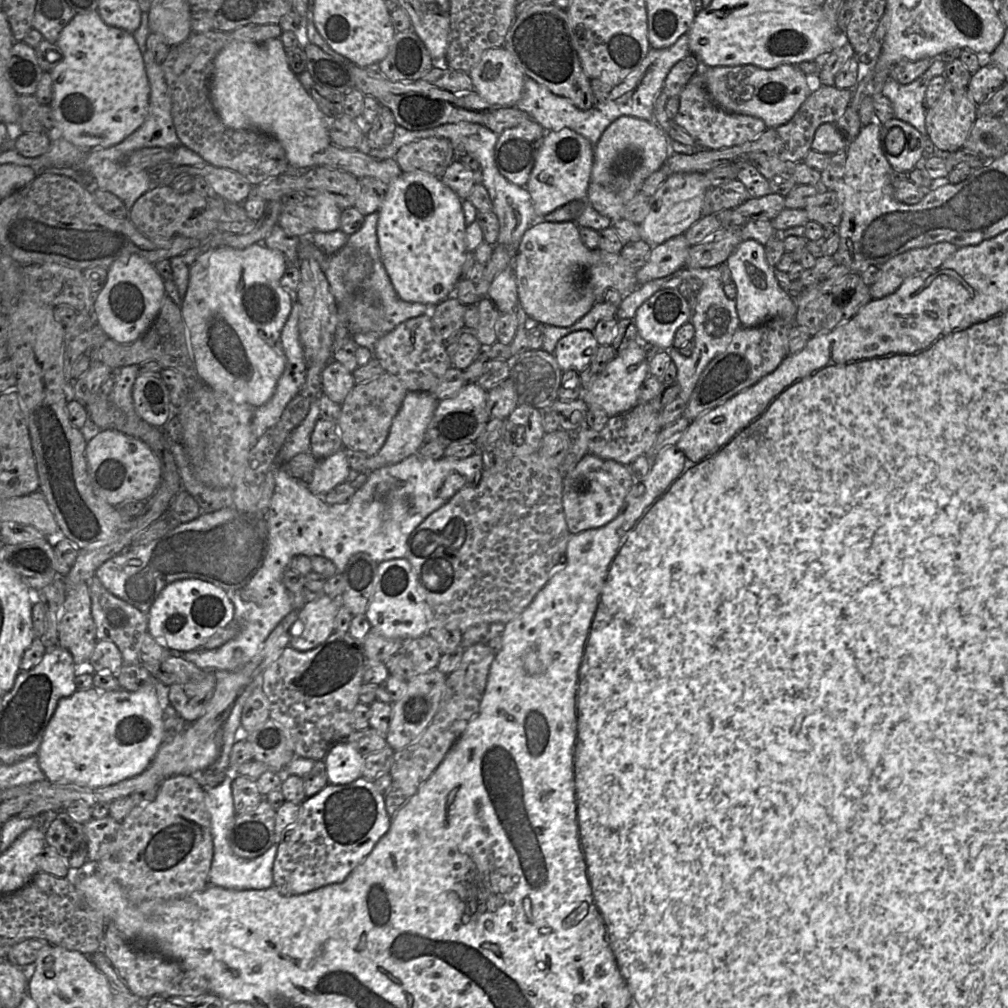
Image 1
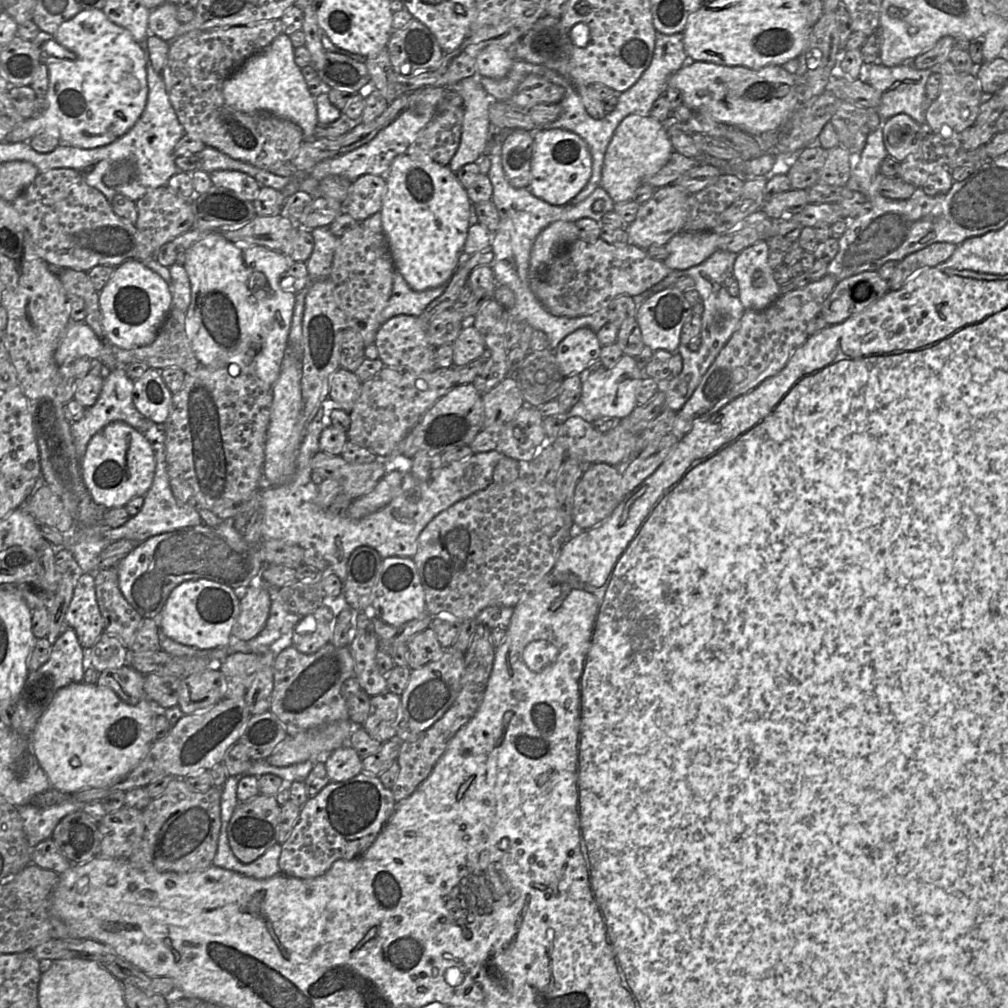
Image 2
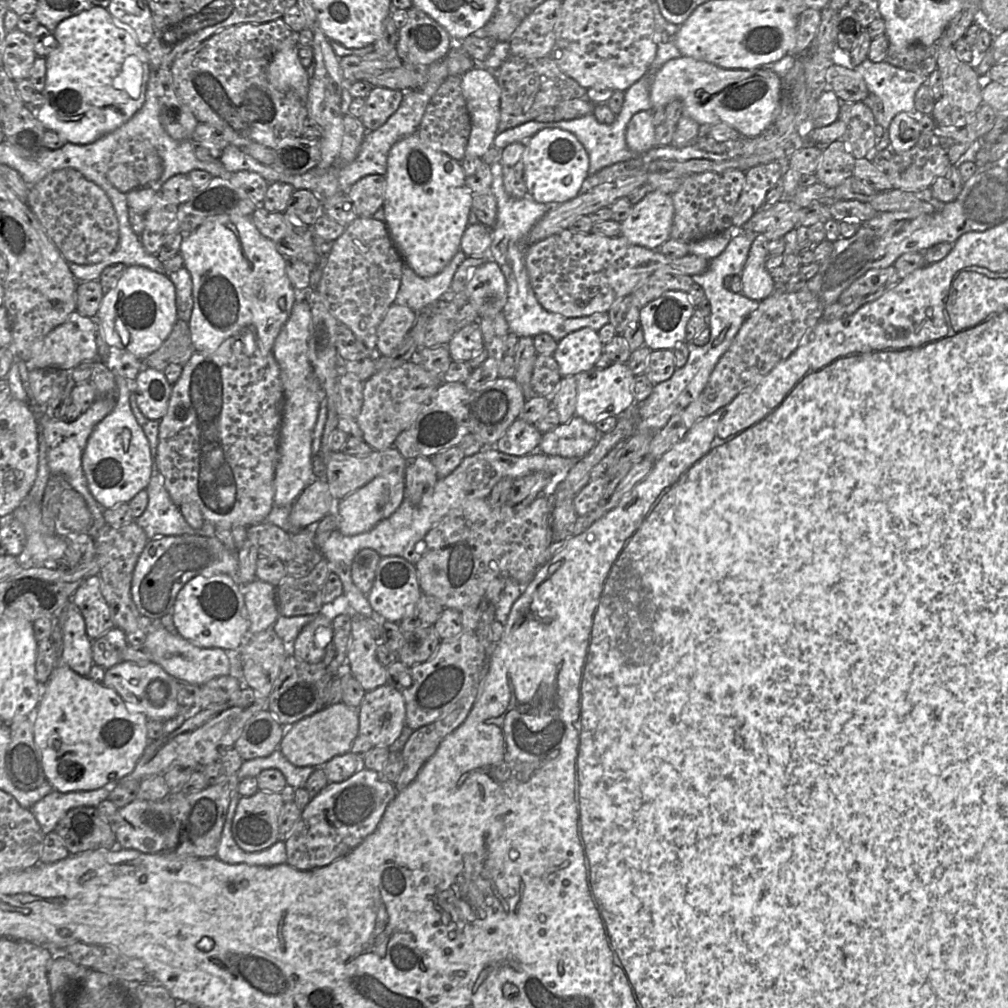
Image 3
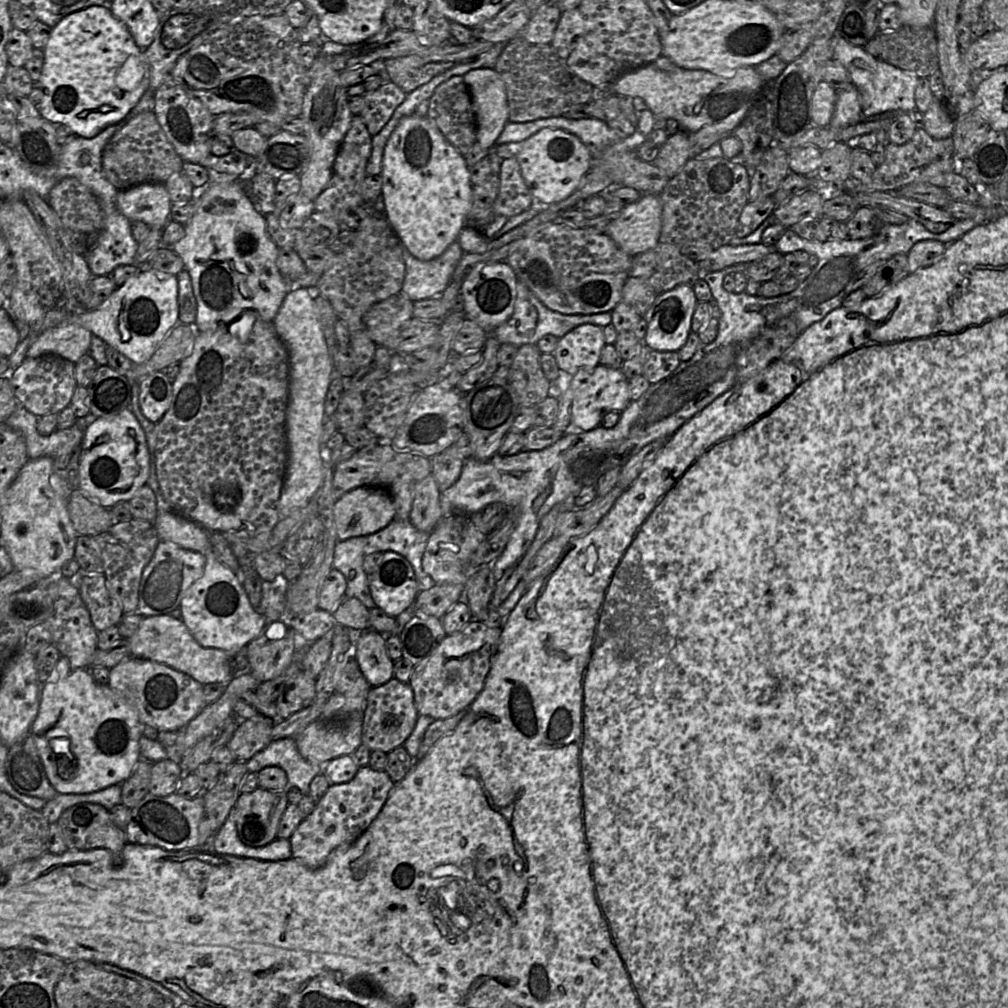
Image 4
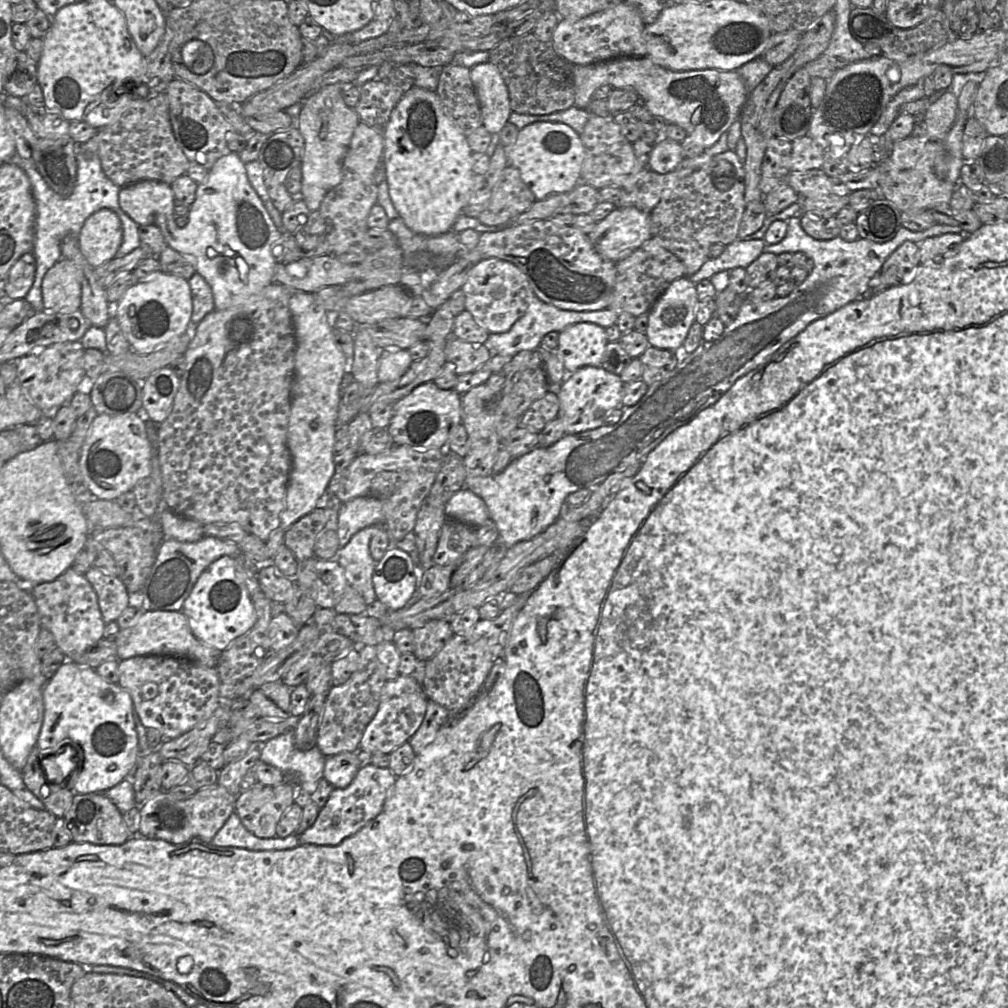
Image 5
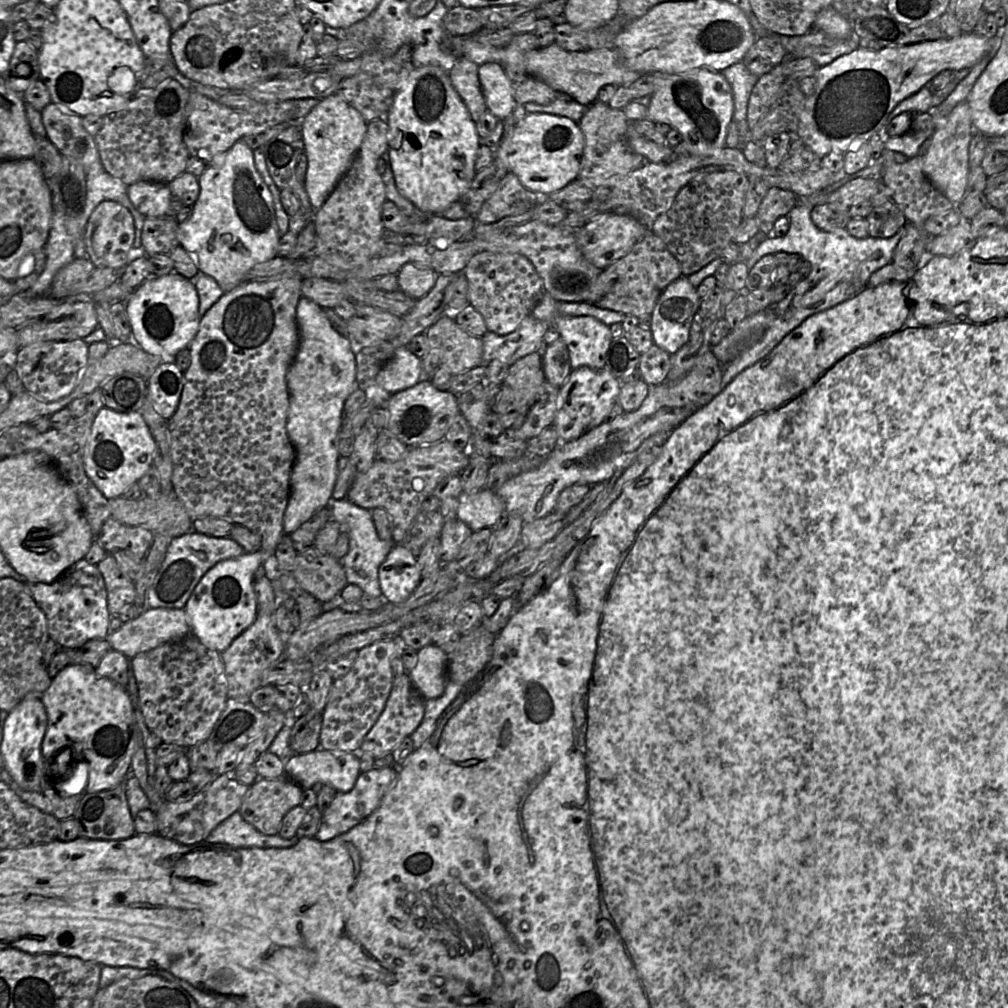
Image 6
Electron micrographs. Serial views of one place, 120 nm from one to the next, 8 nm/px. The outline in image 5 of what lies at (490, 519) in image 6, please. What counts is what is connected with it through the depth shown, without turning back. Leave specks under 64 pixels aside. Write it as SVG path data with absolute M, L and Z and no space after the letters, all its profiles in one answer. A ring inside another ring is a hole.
M467 488L457 491L444 507L447 518L464 522L475 528L490 520L485 502Z

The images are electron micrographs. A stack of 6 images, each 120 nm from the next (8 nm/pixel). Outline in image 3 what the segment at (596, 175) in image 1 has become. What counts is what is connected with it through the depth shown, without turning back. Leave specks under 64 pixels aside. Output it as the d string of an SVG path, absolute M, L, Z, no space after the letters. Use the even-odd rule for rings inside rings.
M647 111L633 115L626 128L626 144L637 155L643 155L655 146L655 128Z

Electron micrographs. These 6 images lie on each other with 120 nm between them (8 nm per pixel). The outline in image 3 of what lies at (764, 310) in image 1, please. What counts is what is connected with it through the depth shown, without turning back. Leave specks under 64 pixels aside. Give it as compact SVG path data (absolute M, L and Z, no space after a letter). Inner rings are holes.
M758 235L751 245L748 258L741 272L742 294L760 302L773 293L774 281L766 268L768 238Z

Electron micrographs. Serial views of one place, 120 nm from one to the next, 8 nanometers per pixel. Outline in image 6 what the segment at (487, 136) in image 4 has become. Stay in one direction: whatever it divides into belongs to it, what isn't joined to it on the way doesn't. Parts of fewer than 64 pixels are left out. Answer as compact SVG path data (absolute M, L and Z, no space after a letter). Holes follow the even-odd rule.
M485 63L478 68L478 77L487 109L503 121L516 106L510 81L498 63Z

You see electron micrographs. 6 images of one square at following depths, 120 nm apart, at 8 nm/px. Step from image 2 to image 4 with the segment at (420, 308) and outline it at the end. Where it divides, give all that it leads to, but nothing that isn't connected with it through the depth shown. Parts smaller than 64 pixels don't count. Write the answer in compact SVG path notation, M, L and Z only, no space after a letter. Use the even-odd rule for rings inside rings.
M458 241L453 242L439 257L430 261L415 258L401 243L405 277L401 293L412 302L439 297L449 283L464 252Z

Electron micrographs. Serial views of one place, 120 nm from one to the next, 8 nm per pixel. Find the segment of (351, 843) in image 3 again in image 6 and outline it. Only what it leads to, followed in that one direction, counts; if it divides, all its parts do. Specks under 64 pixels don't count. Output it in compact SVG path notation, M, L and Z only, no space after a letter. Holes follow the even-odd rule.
M397 767L373 768L370 771L361 772L351 791L336 793L330 806L322 814L321 824L314 838L327 842L354 829L380 806L397 777Z

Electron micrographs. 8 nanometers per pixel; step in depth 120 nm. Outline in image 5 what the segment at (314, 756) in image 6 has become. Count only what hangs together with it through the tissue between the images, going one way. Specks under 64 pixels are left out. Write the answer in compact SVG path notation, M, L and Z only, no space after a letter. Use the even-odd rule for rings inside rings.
M343 752L326 757L323 776L334 788L346 788L359 770L359 760L354 752Z

